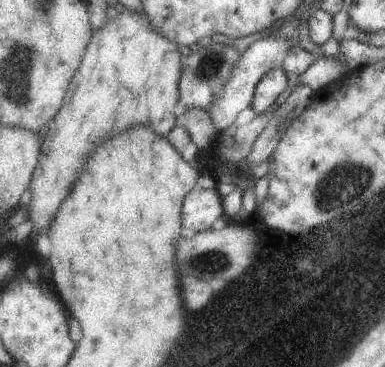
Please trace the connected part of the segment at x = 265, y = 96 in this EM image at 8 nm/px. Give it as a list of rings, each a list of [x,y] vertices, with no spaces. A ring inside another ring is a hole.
[[[279,68],[271,69],[254,88],[253,98],[250,107],[255,114],[261,114],[273,104],[278,95],[289,85],[289,79]]]

